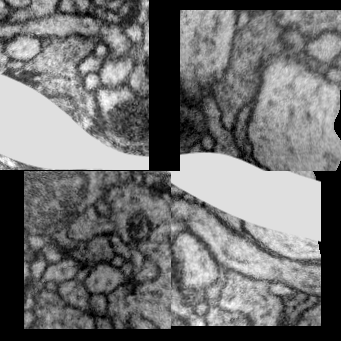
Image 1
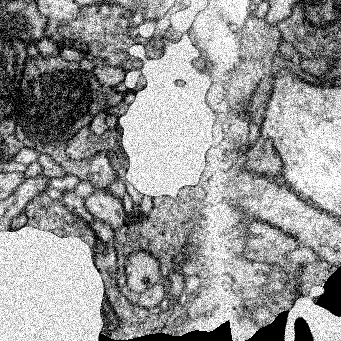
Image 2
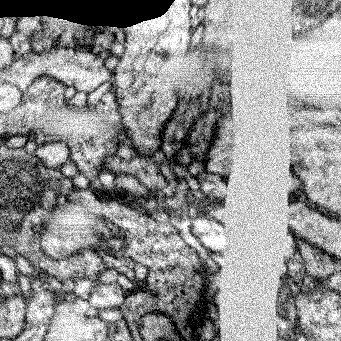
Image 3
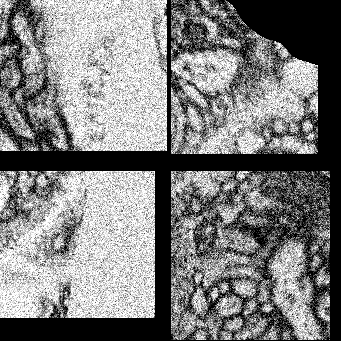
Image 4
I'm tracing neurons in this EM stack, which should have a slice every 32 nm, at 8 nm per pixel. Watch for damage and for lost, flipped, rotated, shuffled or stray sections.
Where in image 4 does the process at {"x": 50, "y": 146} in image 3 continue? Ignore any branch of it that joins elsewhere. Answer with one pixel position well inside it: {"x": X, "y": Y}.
{"x": 249, "y": 144}

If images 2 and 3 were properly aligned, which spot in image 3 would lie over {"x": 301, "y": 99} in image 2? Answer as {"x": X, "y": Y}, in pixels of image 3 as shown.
{"x": 311, "y": 112}

